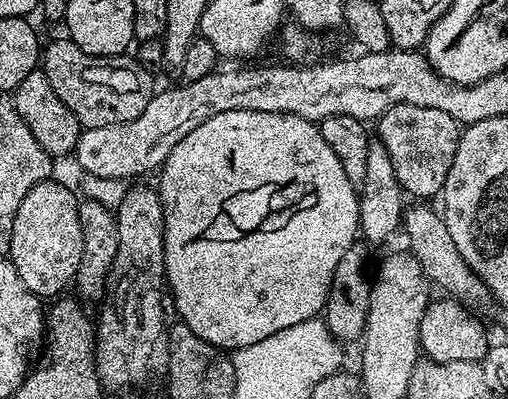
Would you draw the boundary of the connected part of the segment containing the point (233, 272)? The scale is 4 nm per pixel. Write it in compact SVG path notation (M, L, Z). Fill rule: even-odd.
M233 111L233 112L223 112L223 113L217 113L217 115L216 115L216 116L215 116L215 117L210 117L210 119L209 119L209 120L207 120L207 121L205 121L205 123L204 123L204 124L201 124L201 125L199 125L199 126L198 126L198 127L197 127L197 128L195 128L195 129L193 129L193 131L192 131L192 132L191 132L191 133L189 133L189 134L188 134L188 135L187 135L187 136L185 136L185 138L184 138L184 139L183 139L183 140L182 140L182 141L181 141L181 142L180 142L180 143L179 143L179 144L178 144L178 145L177 145L177 146L176 146L176 147L175 147L175 148L173 148L173 150L172 150L172 152L171 152L171 153L169 153L169 155L168 155L168 157L167 157L167 159L166 159L166 160L164 160L164 162L163 162L163 163L162 163L162 166L161 166L161 173L163 173L163 176L161 176L161 177L160 177L160 179L159 179L159 183L158 183L158 182L157 182L157 190L158 190L158 193L159 193L159 199L160 199L160 200L161 200L161 202L163 202L163 216L164 216L164 217L165 217L165 265L166 265L166 266L167 266L167 285L168 285L168 288L169 288L169 295L170 295L170 298L171 298L171 299L172 299L172 300L173 300L173 303L174 303L174 299L175 299L175 311L176 311L176 313L177 313L177 314L179 314L179 315L176 315L176 316L178 316L178 318L179 318L179 319L180 319L180 320L181 320L181 321L182 321L182 323L184 323L184 324L185 324L185 325L189 325L189 329L193 329L193 333L197 333L197 337L201 337L201 338L202 338L202 339L204 339L204 340L205 340L205 341L209 341L209 342L210 342L210 343L211 343L211 344L213 344L213 345L214 345L214 347L217 347L217 348L220 348L220 349L238 349L238 348L240 348L240 347L248 347L248 346L249 346L249 345L253 345L253 344L254 344L254 343L256 343L256 342L257 342L257 341L263 341L263 340L264 340L264 339L265 339L265 337L271 337L271 336L272 336L272 335L273 335L273 333L277 333L277 332L278 332L278 331L280 331L280 330L281 330L281 329L289 329L289 328L290 328L290 327L292 327L292 326L293 326L293 325L297 325L297 324L298 324L298 323L304 323L304 322L305 322L305 321L306 321L306 319L314 319L314 318L316 318L316 316L318 316L318 315L319 315L319 314L320 314L320 312L322 312L322 311L323 311L323 310L324 310L324 307L325 307L325 304L326 304L326 302L327 302L327 294L328 294L328 293L329 293L329 285L330 285L330 284L331 284L331 278L332 278L332 277L333 277L333 269L337 269L337 261L341 261L341 257L345 257L345 249L349 249L349 248L350 248L350 247L352 247L352 245L354 245L354 244L355 244L355 242L357 242L357 236L358 236L358 235L359 235L359 234L360 234L360 229L359 229L359 197L358 197L358 194L357 194L357 188L355 188L355 186L354 186L354 185L353 185L353 184L351 184L351 182L350 182L350 181L349 181L349 177L345 177L345 169L341 169L341 161L337 161L337 153L333 153L333 149L329 149L329 145L327 145L327 144L326 144L326 143L325 143L325 137L321 137L321 133L320 133L320 132L319 132L319 129L318 129L318 126L316 126L316 124L315 124L315 123L314 123L314 122L311 122L311 121L309 121L309 120L305 120L305 119L303 119L303 118L302 118L302 117L300 117L300 116L295 116L295 115L290 115L290 114L283 114L283 113L281 113L281 112L257 112L257 111Z

